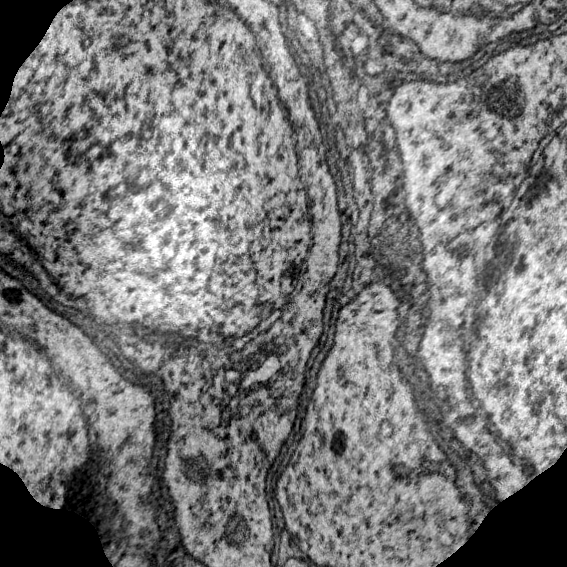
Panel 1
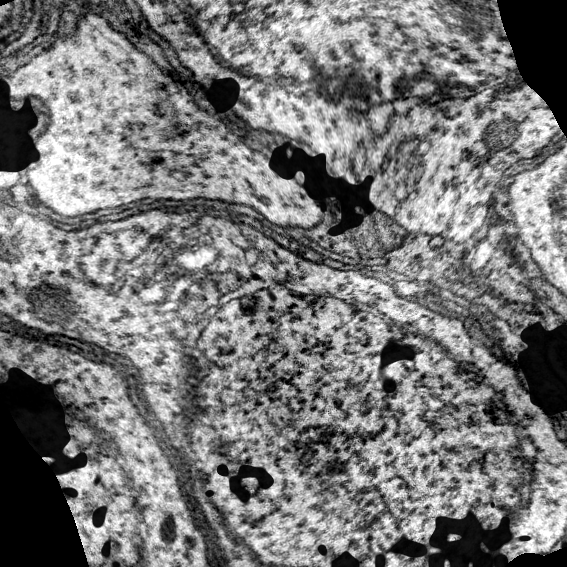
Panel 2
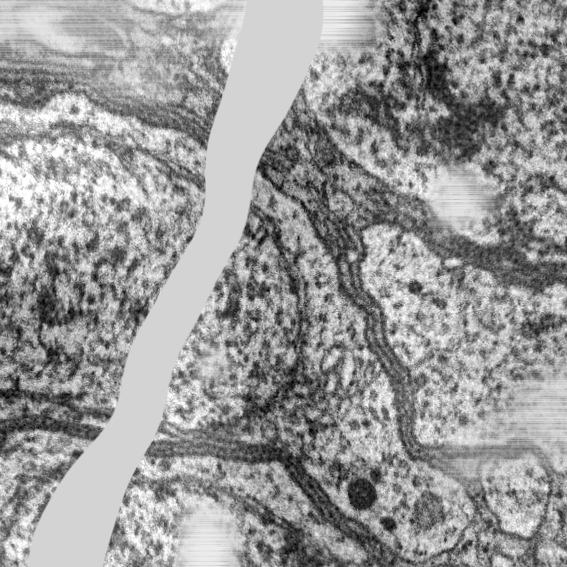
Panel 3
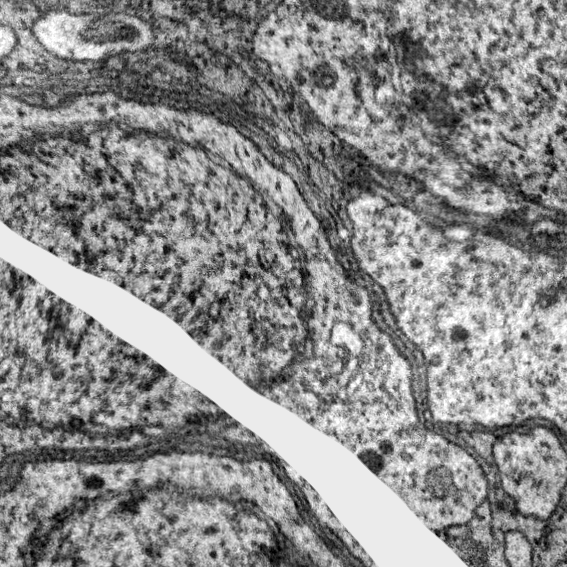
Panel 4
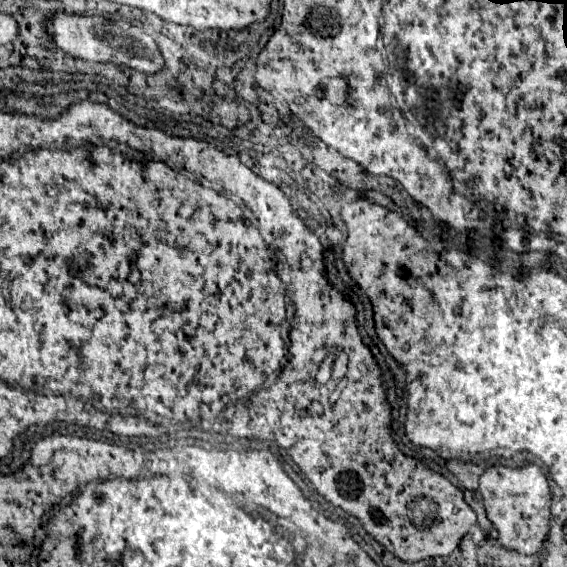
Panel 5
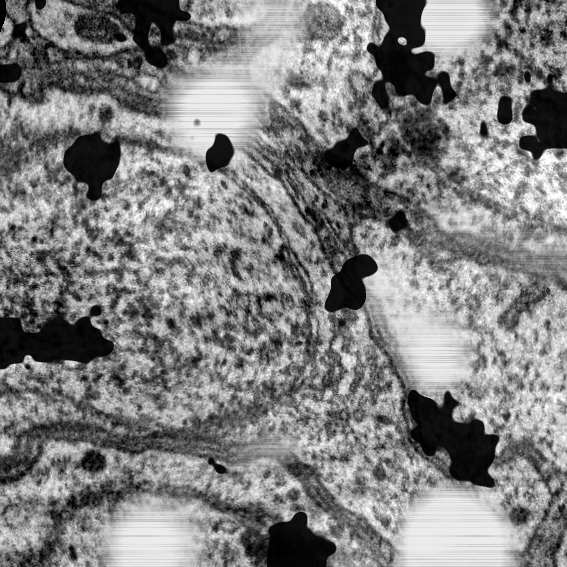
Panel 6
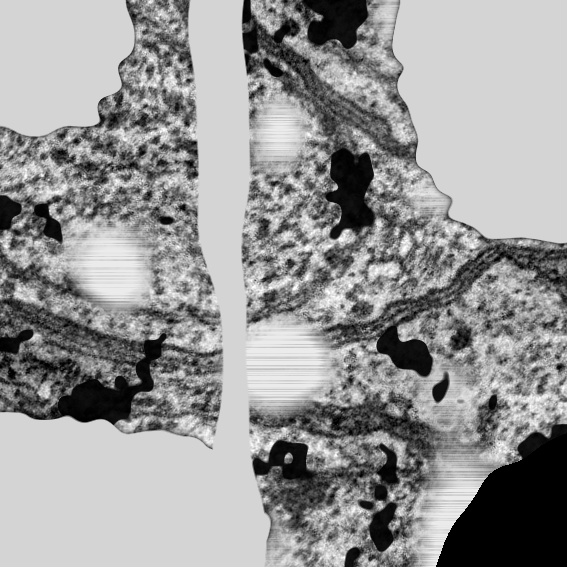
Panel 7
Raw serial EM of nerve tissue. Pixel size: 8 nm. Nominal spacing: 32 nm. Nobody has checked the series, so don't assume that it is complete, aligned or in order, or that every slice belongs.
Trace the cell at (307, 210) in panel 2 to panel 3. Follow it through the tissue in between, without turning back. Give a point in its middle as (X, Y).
(495, 364)

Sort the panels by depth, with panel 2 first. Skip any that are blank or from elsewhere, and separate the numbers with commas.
2, 1, 6, 7, 4, 3, 5

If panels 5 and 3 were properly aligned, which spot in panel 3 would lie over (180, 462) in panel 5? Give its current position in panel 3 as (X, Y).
(195, 465)

